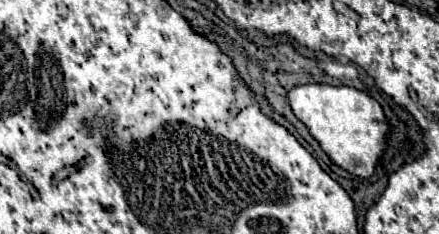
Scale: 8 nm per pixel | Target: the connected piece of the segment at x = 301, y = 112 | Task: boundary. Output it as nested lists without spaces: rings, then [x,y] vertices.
[[[305,84],[297,86],[287,94],[287,102],[291,104],[295,116],[305,122],[311,134],[319,140],[323,152],[347,172],[369,178],[375,172],[379,158],[387,150],[389,122],[383,114],[381,104],[351,86],[329,86],[329,84]]]

